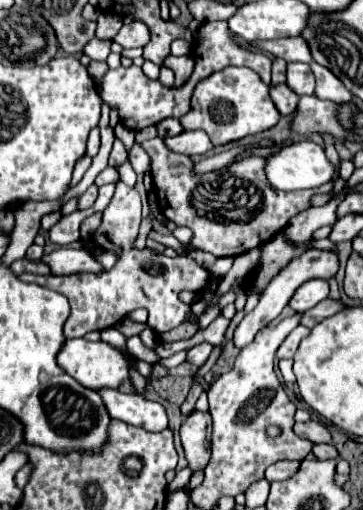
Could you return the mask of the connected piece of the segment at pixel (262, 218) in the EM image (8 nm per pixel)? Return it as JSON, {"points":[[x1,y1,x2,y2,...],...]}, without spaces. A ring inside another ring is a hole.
{"points":[[152,138,140,144,146,154,152,160,152,184,156,188,156,194,160,196,160,210,164,216,176,226,188,226,194,232,192,246,212,252,214,256,238,256,250,248,254,248,254,238,256,236,274,236,280,230,286,228,288,220,298,212,310,206,310,196,316,192,328,192,332,190,332,182,322,184,316,190,294,190,294,192,278,192,274,190,266,176,264,176,264,160,260,156,248,156,238,162,232,162,224,166,222,170,216,172,206,172,206,174,192,174,192,158,180,156,174,152,168,152,164,148,164,142,160,138]]}

